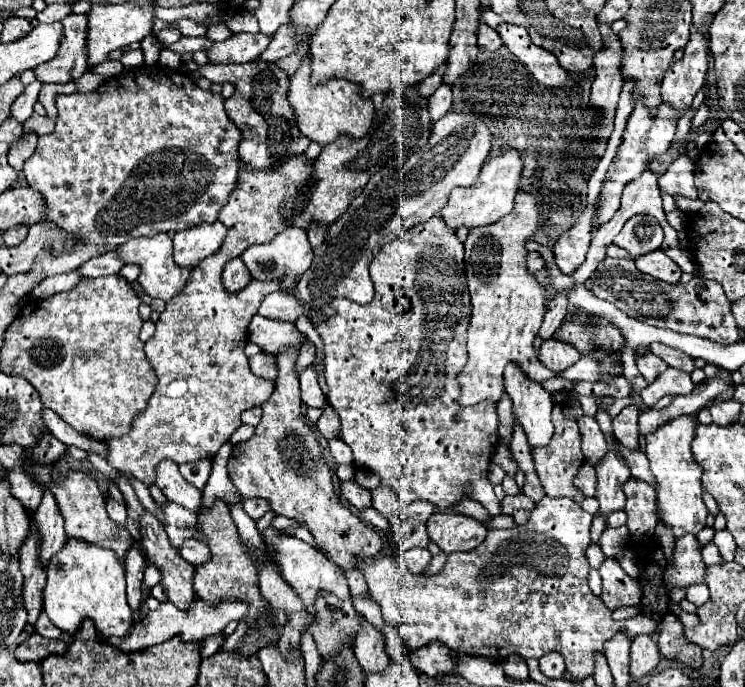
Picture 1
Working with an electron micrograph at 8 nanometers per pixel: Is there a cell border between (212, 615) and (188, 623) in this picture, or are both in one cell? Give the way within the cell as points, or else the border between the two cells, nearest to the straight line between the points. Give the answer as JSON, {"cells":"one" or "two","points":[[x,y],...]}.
{"cells":"one","points":[[200,623]]}

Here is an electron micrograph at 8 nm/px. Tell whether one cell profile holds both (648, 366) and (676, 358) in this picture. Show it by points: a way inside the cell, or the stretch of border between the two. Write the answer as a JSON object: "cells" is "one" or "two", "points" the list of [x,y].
{"cells":"two","points":[[648,349],[651,349],[655,356],[664,360],[668,367]]}

